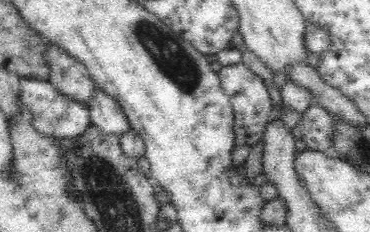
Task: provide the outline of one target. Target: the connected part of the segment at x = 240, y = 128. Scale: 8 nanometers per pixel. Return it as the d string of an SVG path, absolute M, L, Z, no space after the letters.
M242 62L222 68L217 72L220 78L220 85L231 102L234 117L234 146L253 146L263 139L265 126L272 115L273 102L269 96L269 90L263 83L259 72L247 68Z

